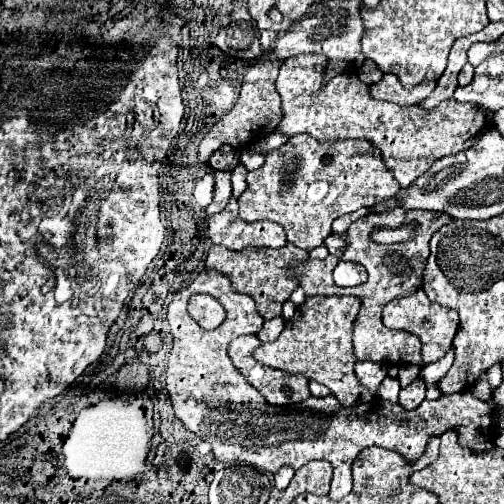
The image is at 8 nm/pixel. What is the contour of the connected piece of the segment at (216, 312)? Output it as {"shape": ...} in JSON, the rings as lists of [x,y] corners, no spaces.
{"shape":[[[198,294],[190,300],[188,312],[192,318],[206,330],[214,330],[216,326],[222,324],[226,318],[226,311],[214,297],[207,294]]]}

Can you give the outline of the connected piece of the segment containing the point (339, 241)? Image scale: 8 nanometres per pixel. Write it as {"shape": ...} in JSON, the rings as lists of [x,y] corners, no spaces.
{"shape":[[[330,234],[330,236],[324,240],[324,246],[330,250],[330,254],[342,256],[346,242],[344,242],[344,236],[334,236],[334,234]]]}

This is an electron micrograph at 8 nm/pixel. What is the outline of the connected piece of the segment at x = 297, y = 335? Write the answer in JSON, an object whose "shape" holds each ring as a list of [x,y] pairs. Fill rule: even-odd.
{"shape":[[[312,296],[296,308],[296,314],[290,320],[286,320],[278,340],[262,344],[254,352],[254,358],[266,366],[284,370],[288,374],[302,374],[308,380],[328,386],[342,406],[370,402],[376,394],[366,390],[354,374],[352,322],[358,308],[360,300],[356,296]]]}

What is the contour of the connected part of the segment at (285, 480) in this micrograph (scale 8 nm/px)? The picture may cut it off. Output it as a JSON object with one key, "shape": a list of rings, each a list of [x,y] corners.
{"shape":[[[286,466],[284,470],[278,470],[278,474],[274,474],[274,486],[278,490],[286,490],[290,480],[292,480],[292,476],[294,476],[294,470],[290,466]]]}

